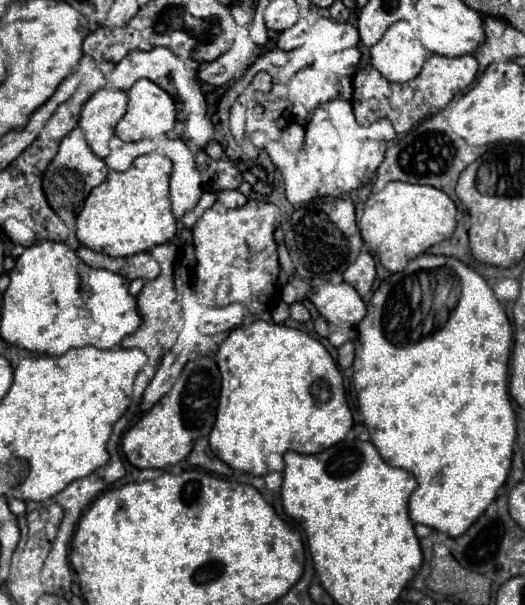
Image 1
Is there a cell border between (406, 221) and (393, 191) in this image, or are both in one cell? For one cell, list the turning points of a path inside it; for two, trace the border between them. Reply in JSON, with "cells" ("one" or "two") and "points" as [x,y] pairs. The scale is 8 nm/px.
{"cells":"one","points":[[408,216],[393,199]]}

